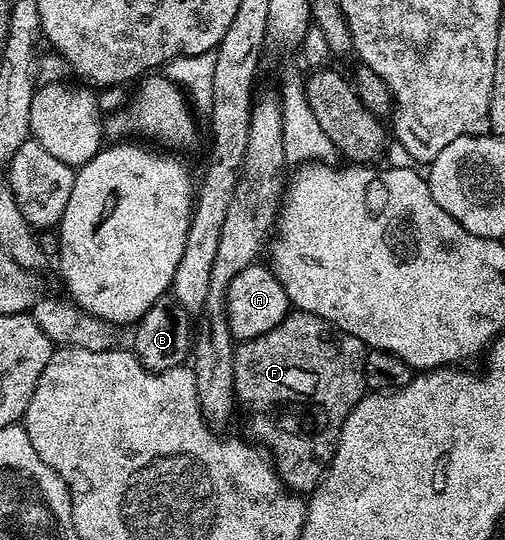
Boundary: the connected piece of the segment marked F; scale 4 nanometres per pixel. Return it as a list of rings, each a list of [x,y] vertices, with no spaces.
[[[296,308],[290,309],[289,314],[279,324],[275,324],[275,328],[271,328],[271,332],[263,332],[263,336],[255,336],[254,338],[244,339],[233,351],[233,367],[235,368],[235,380],[233,381],[233,393],[236,401],[245,409],[245,414],[249,417],[249,434],[248,437],[254,443],[260,444],[267,451],[273,460],[273,465],[277,468],[277,475],[281,477],[281,481],[289,487],[295,494],[302,496],[312,495],[317,486],[321,483],[321,479],[325,477],[331,460],[337,451],[337,441],[341,435],[343,424],[347,420],[347,416],[355,409],[357,403],[365,397],[367,387],[365,385],[365,355],[367,347],[365,343],[360,342],[355,336],[351,336],[347,332],[343,332],[337,326],[332,326],[327,320],[323,320],[319,316],[315,316],[306,310]]]

